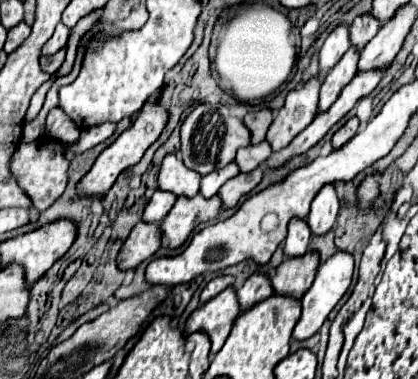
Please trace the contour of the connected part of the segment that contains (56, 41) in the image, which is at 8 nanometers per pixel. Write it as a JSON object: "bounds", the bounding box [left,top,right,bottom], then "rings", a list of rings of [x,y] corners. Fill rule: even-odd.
{"bounds":[42,22,70,56],"rings":[[[60,22],[60,24],[56,26],[52,38],[42,46],[42,56],[52,56],[52,54],[56,54],[56,52],[66,44],[68,34],[70,34],[70,30],[66,30],[66,26],[62,26],[62,22]]]}

